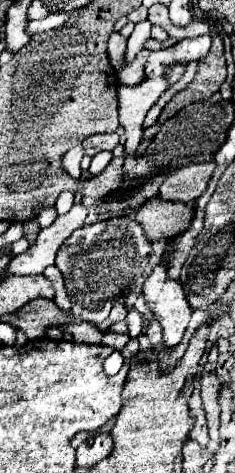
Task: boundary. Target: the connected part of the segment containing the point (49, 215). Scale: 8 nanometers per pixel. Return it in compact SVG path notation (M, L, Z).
M55 206L45 208L37 216L37 221L41 228L49 227L57 217Z

